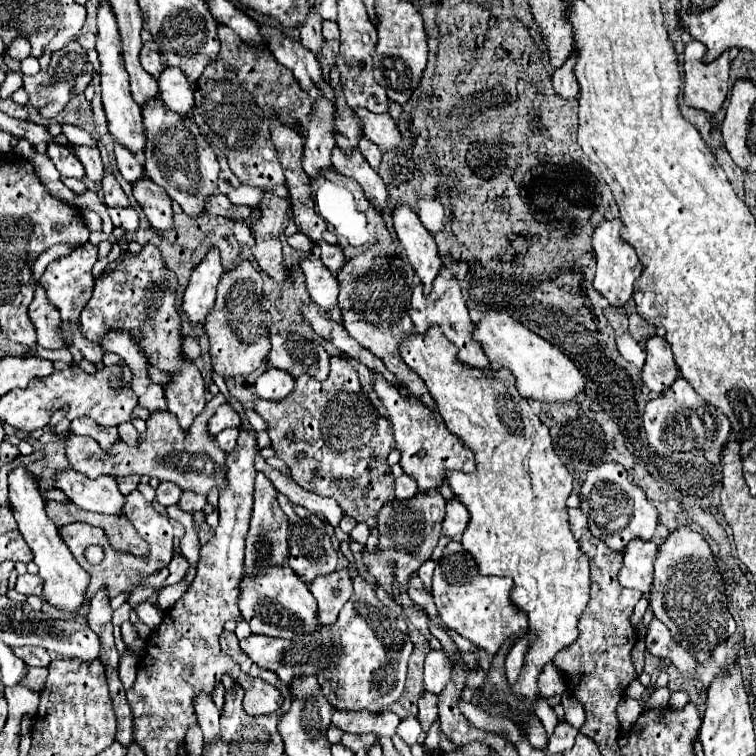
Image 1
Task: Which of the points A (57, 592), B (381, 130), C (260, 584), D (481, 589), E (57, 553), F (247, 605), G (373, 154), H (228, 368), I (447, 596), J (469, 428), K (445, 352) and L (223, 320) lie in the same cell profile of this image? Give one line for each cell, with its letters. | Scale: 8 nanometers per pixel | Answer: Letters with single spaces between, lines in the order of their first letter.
A E
B
C F
D I
G
H L
J K

